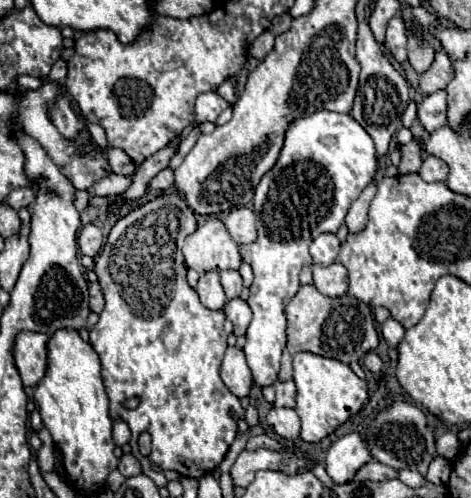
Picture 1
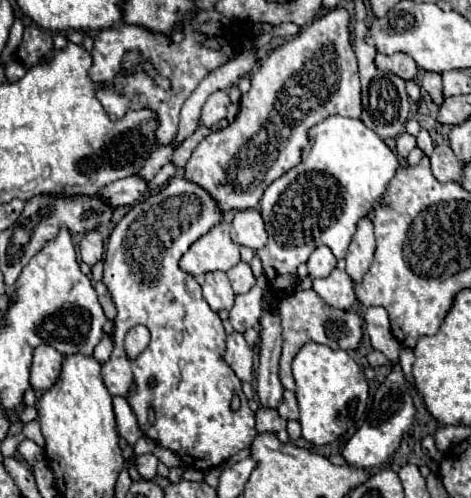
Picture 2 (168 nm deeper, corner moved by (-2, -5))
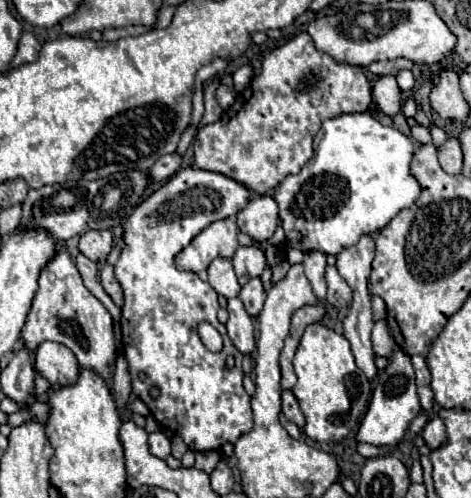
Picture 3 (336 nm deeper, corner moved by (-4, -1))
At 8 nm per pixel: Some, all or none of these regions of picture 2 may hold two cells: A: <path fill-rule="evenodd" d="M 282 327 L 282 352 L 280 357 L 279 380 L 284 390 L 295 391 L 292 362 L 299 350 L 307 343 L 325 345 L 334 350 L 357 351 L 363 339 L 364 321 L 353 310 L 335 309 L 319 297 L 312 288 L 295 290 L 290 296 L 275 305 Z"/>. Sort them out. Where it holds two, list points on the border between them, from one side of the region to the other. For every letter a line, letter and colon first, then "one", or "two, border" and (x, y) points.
A: one

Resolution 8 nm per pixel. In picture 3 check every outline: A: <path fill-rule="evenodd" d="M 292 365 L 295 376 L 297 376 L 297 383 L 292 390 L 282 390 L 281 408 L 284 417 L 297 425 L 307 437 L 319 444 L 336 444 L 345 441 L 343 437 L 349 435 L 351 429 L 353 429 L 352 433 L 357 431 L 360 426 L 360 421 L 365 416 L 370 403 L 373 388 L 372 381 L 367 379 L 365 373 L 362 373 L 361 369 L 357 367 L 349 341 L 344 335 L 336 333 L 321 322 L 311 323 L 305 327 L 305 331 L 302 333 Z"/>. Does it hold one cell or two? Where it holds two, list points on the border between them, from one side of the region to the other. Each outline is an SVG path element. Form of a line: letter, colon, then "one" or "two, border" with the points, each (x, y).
A: two, border (292, 390), (292, 394), (305, 420), (304, 431)

